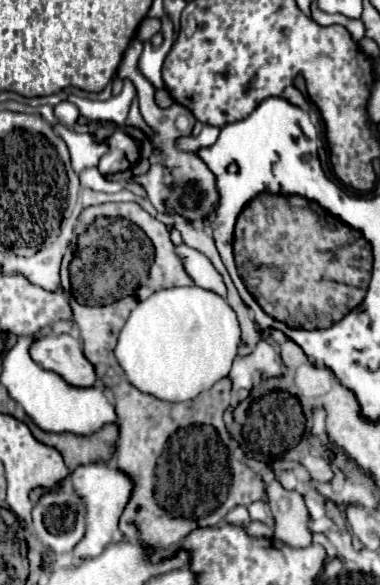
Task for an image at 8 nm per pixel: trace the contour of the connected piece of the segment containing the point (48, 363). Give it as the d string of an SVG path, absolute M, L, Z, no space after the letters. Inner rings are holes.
M70 334L46 336L32 344L30 356L42 368L60 374L70 386L90 388L96 384L96 372L86 360L80 342Z

